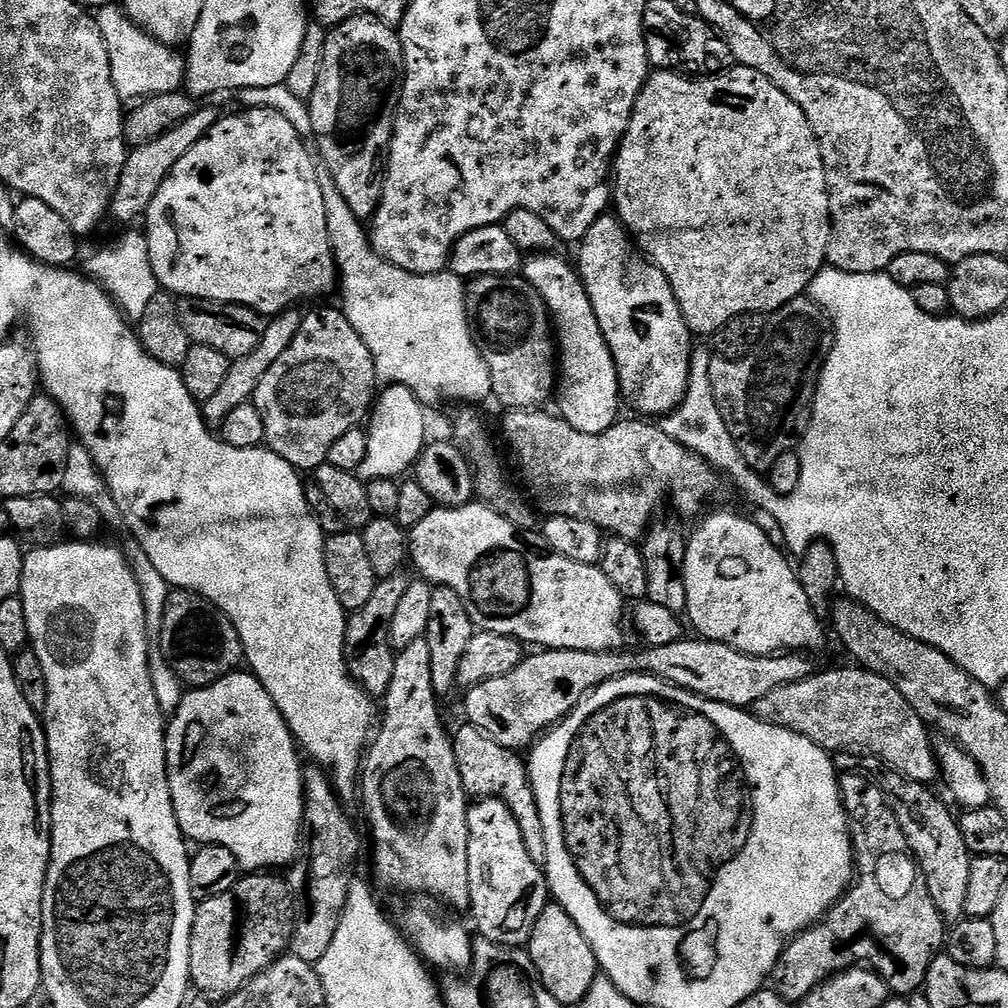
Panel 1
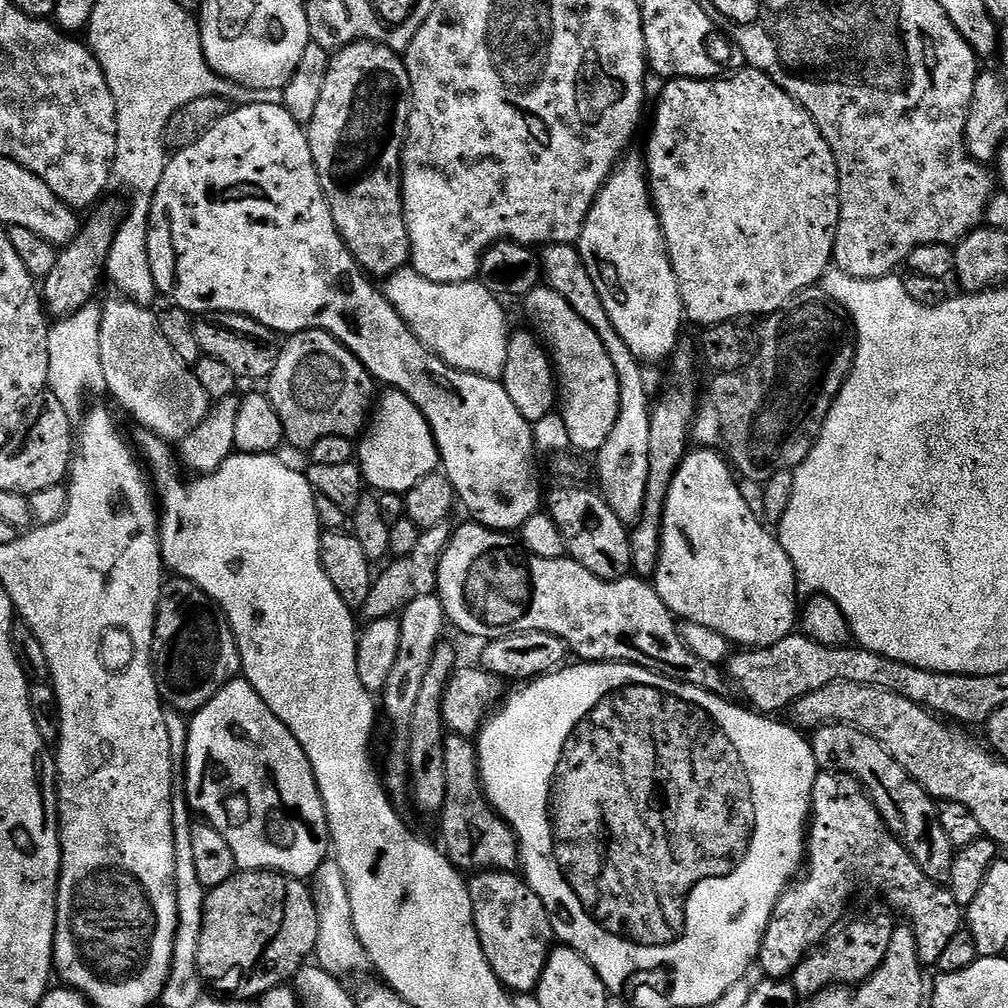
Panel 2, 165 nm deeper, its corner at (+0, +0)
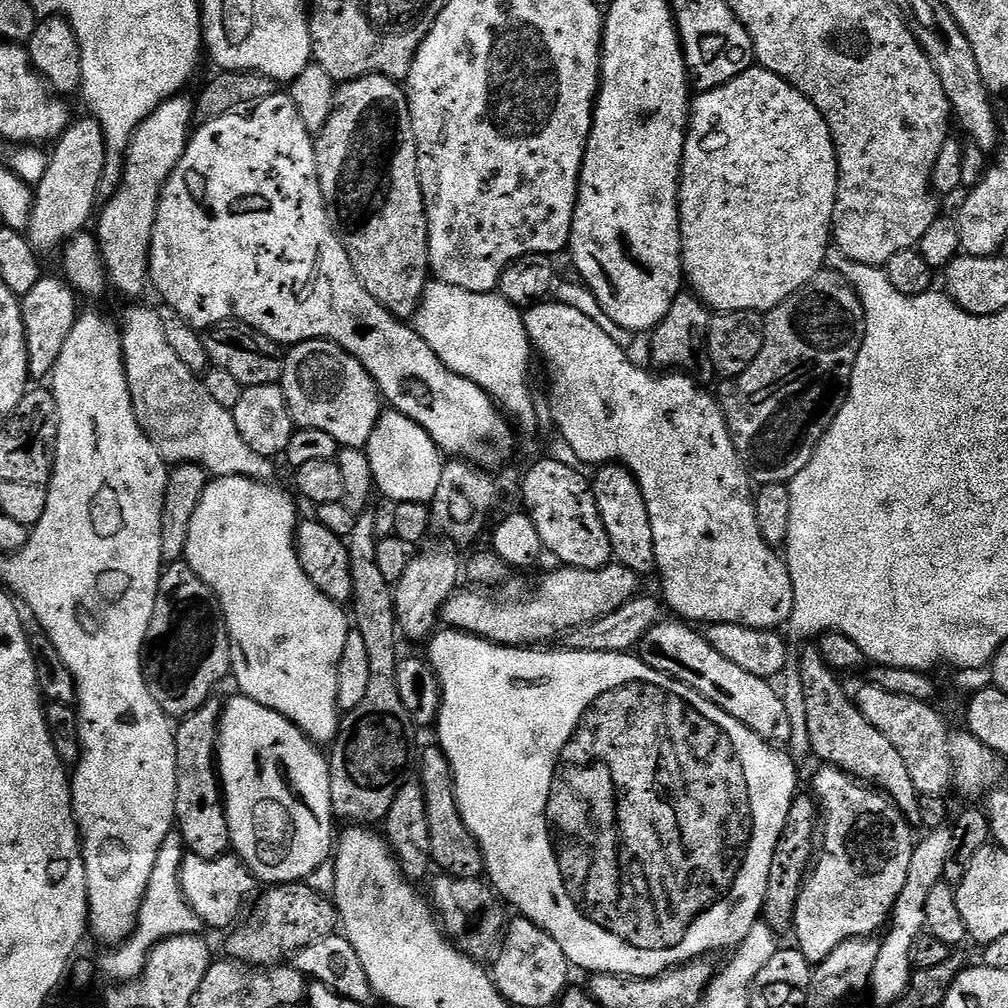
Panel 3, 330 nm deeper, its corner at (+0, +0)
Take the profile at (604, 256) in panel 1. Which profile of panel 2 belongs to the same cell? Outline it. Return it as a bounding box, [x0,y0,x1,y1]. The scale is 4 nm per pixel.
[578,155,686,362]

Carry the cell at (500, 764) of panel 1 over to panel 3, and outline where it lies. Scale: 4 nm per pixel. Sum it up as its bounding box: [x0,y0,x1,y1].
[418,746,485,880]

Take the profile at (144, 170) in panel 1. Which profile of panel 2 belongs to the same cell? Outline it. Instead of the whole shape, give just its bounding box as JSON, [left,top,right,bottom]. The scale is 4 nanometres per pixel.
[42,199,126,317]

